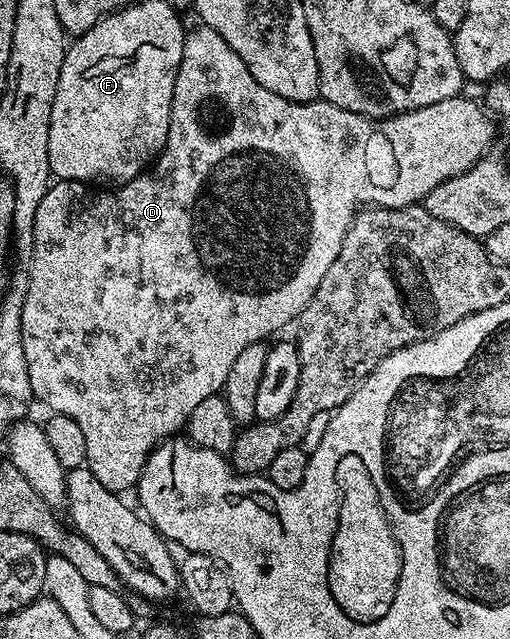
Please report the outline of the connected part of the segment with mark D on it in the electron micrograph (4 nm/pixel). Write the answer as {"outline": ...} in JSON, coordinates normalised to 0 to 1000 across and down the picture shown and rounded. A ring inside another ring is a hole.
{"outline":[[[400,41],[373,42],[363,53],[363,70],[359,72],[359,97],[351,103],[351,116],[343,122],[343,147],[335,160],[335,197],[327,210],[327,222],[322,232],[316,233],[316,243],[300,252],[296,261],[271,272],[263,282],[251,282],[245,288],[231,288],[216,293],[216,300],[180,300],[173,286],[157,282],[112,282],[98,286],[92,304],[84,304],[84,316],[76,316],[76,329],[69,329],[69,354],[65,355],[65,407],[57,412],[57,446],[53,448],[53,466],[45,473],[45,498],[41,509],[45,510],[45,554],[53,560],[53,592],[61,592],[61,610],[67,621],[75,628],[82,626],[98,640],[98,646],[114,651],[129,651],[131,654],[147,654],[147,660],[155,660],[155,667],[163,673],[163,685],[171,690],[171,729],[155,732],[133,734],[131,750],[135,753],[135,775],[131,778],[131,803],[133,812],[139,815],[141,825],[163,842],[171,842],[171,848],[178,848],[178,854],[186,854],[186,861],[194,861],[194,867],[202,867],[202,873],[210,873],[210,879],[218,879],[218,886],[225,892],[225,898],[235,905],[239,915],[255,928],[278,933],[282,939],[306,942],[306,939],[331,939],[339,931],[351,926],[351,900],[349,900],[349,878],[339,878],[339,870],[331,865],[333,853],[327,850],[322,839],[292,818],[282,806],[259,801],[233,778],[222,770],[245,770],[267,759],[269,751],[276,746],[280,729],[288,723],[288,717],[306,704],[308,696],[318,695],[320,690],[345,684],[349,678],[361,671],[363,664],[375,654],[375,646],[382,643],[382,635],[390,635],[390,629],[398,629],[398,623],[408,620],[424,620],[435,612],[445,598],[445,584],[453,581],[453,571],[461,567],[461,559],[484,541],[494,538],[510,538],[525,534],[525,526],[541,527],[543,518],[549,513],[559,513],[576,505],[582,496],[602,479],[602,473],[610,473],[610,466],[618,460],[618,454],[625,454],[625,441],[633,441],[633,429],[641,429],[641,423],[649,423],[649,410],[657,410],[657,404],[665,397],[665,385],[673,385],[673,372],[680,366],[680,360],[688,354],[694,338],[700,336],[710,322],[737,322],[741,326],[806,326],[824,321],[837,304],[845,304],[845,297],[853,297],[853,291],[861,291],[861,285],[869,285],[876,279],[896,275],[904,269],[912,269],[920,261],[941,250],[945,244],[961,236],[959,224],[967,219],[967,192],[969,183],[941,161],[935,163],[927,156],[918,156],[912,147],[894,150],[892,153],[876,153],[869,160],[853,160],[845,166],[829,166],[816,169],[804,175],[784,175],[778,182],[757,182],[751,188],[729,188],[725,182],[712,178],[696,178],[688,172],[673,172],[665,166],[657,166],[649,160],[631,156],[606,156],[600,163],[586,160],[571,160],[563,153],[547,153],[547,147],[531,147],[531,141],[524,141],[524,135],[508,135],[508,128],[500,128],[500,122],[492,116],[492,110],[484,110],[484,103],[476,97],[476,91],[469,91],[469,85],[461,85],[461,78],[453,78],[453,72],[445,72],[445,66],[437,66],[437,59],[429,59],[429,53],[422,53],[422,47]]]}

